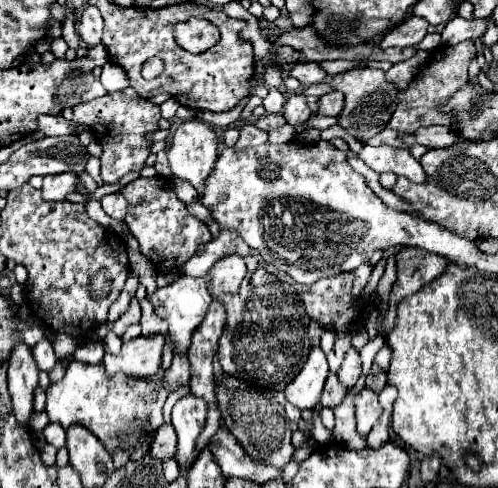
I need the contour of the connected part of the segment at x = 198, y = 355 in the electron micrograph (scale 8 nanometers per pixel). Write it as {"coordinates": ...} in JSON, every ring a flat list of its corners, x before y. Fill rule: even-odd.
{"coordinates":[[212,300,208,312,206,312,206,318,202,322,202,326,194,332,194,338,192,338,192,346,190,346,190,354,188,354,188,360,190,360,190,372,192,372,192,380,190,380,190,392,198,398,202,398,206,404,208,404,208,422,206,422,206,428,202,430,200,436,198,436,196,448,194,451,194,460,197,459,199,453,212,438,212,434,220,428,220,412,218,412,218,406,216,406,216,398,214,398,214,374,212,374,212,358,214,358,214,352,218,348,218,340,222,336,226,328,226,308,220,300]]}

